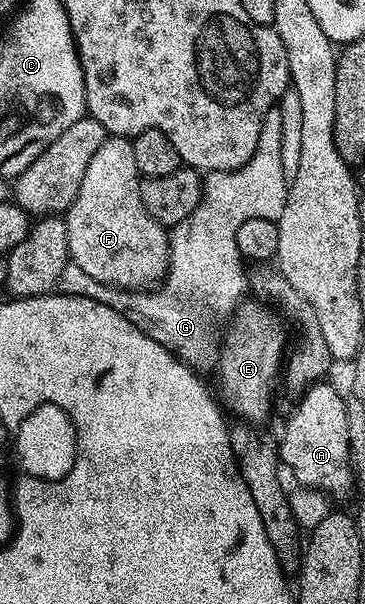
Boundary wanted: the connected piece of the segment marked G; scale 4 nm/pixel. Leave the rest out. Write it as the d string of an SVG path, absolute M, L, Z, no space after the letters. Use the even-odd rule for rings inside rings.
M274 107L264 114L260 138L249 162L231 172L205 173L202 200L196 210L192 210L184 222L169 229L170 265L164 283L157 290L113 288L96 282L96 278L84 274L80 266L68 262L58 279L57 291L63 296L104 302L104 306L112 306L116 314L124 314L132 326L174 353L187 368L213 369L222 351L224 325L247 295L247 265L236 246L236 230L240 230L248 218L268 218L276 222L280 214L284 214L288 181L284 178L280 155L280 133L280 110Z

